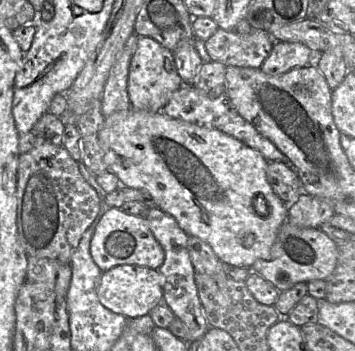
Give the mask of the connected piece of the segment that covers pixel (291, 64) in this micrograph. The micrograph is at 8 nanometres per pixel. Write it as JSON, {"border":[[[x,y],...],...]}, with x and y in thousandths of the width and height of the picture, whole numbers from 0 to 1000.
{"border":[[[780,117],[732,197],[761,217],[789,214],[882,179],[896,151],[854,123]]]}

